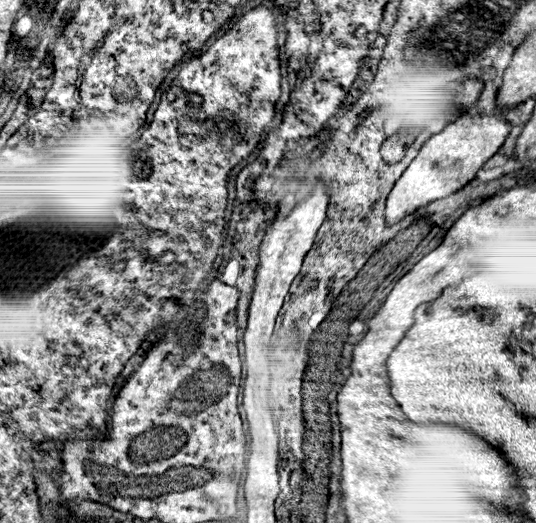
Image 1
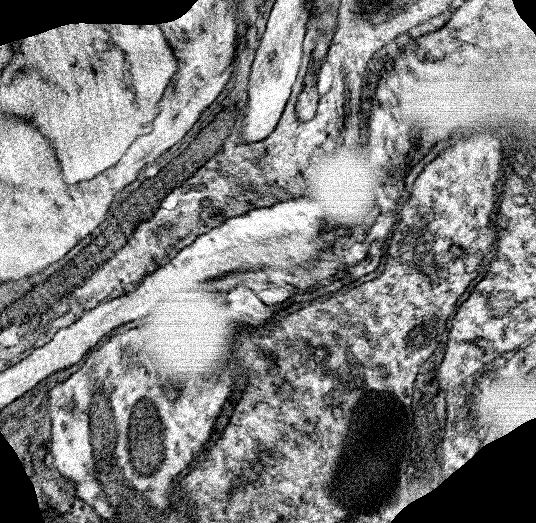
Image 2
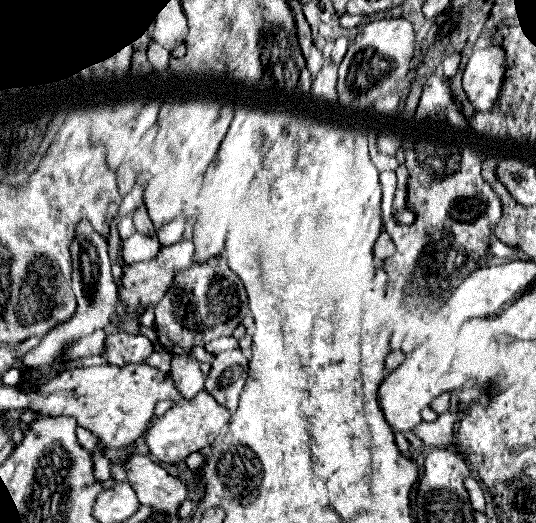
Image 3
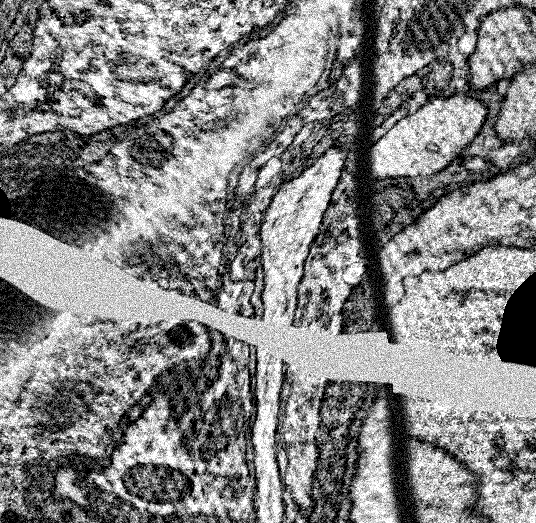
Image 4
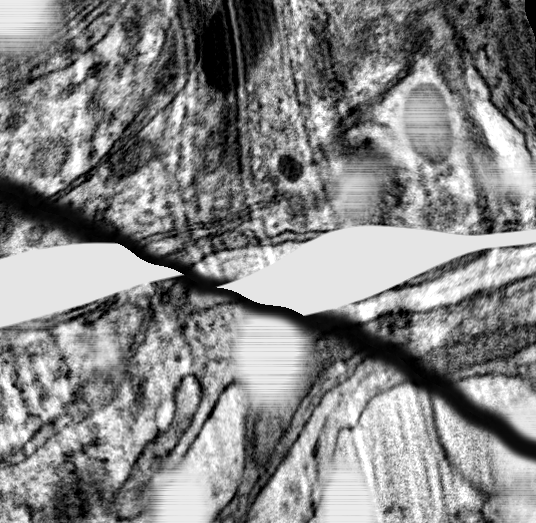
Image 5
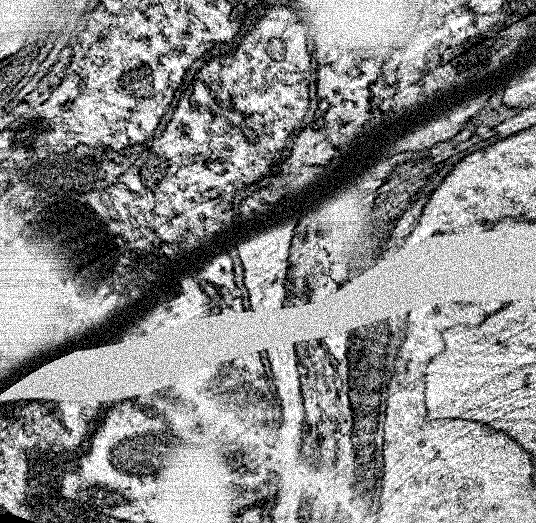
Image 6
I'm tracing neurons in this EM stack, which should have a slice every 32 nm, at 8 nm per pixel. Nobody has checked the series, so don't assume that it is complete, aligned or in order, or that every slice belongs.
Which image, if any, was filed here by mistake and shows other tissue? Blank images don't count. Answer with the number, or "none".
3

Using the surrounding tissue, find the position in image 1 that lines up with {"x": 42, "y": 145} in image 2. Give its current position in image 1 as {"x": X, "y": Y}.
{"x": 469, "y": 438}

